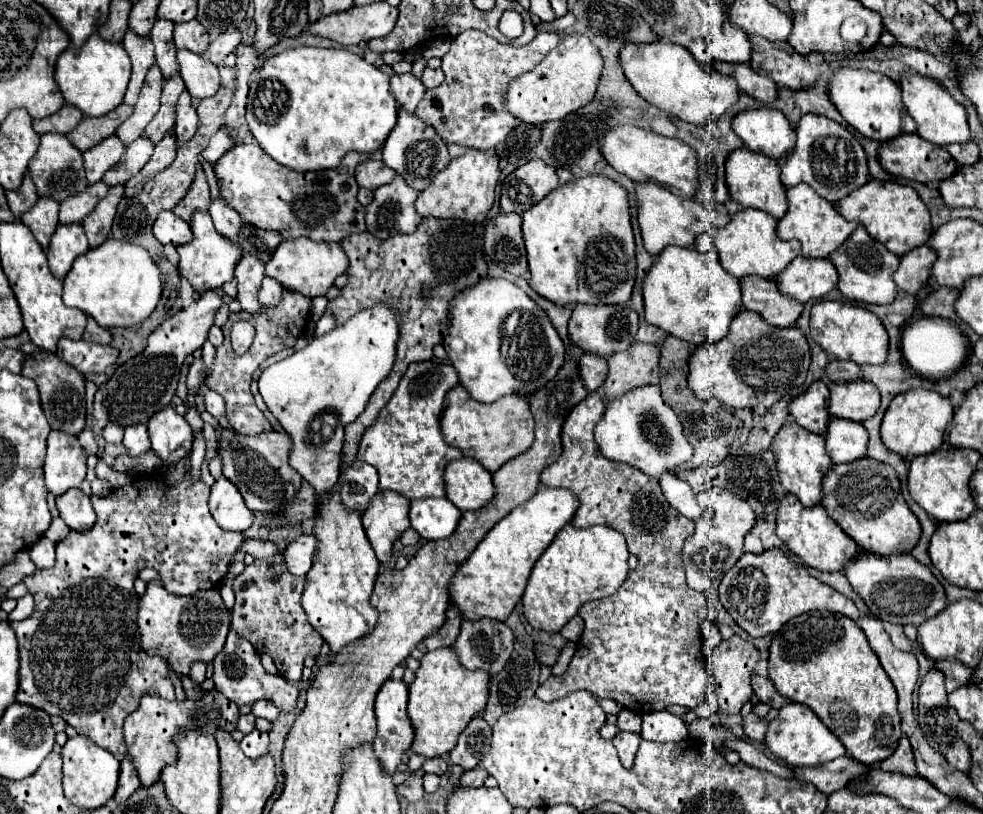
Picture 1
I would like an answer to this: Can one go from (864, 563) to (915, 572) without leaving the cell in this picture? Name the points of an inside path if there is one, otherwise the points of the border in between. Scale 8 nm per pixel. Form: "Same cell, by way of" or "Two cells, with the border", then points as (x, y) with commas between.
Same cell, by way of (905, 573)

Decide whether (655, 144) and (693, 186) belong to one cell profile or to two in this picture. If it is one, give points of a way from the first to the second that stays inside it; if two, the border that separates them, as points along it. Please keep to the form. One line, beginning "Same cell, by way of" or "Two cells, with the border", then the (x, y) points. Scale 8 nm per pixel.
Same cell, by way of (678, 184)

